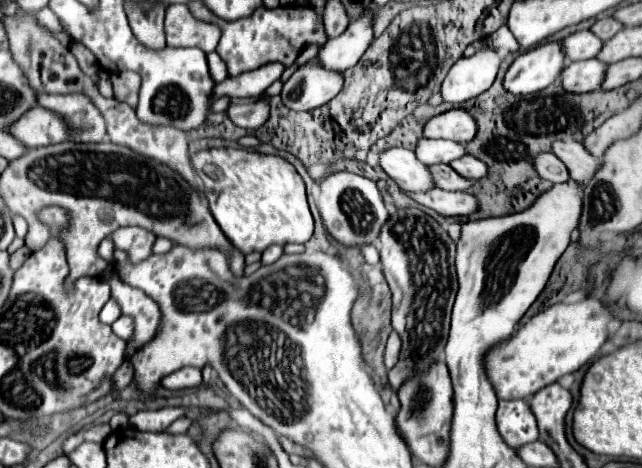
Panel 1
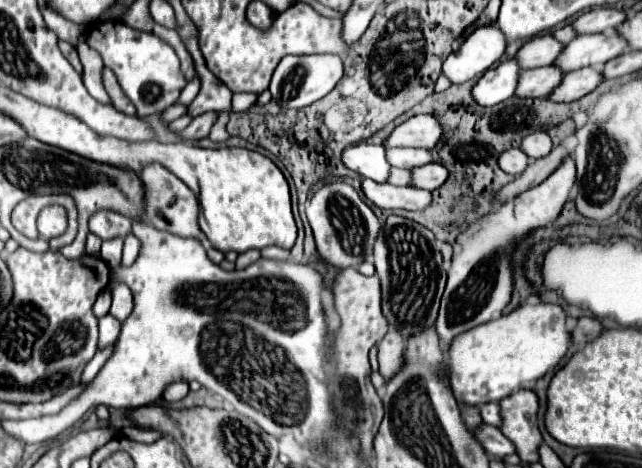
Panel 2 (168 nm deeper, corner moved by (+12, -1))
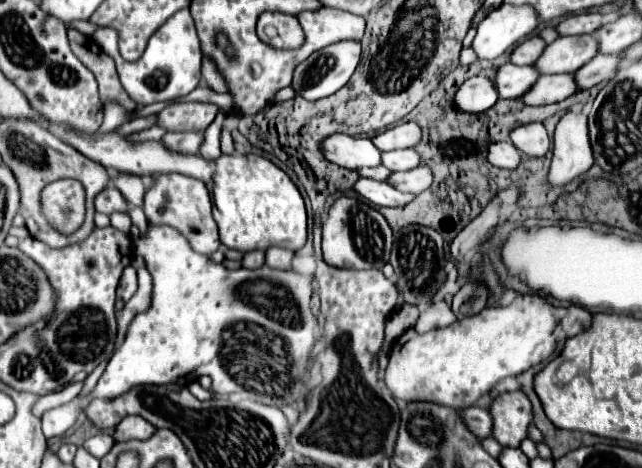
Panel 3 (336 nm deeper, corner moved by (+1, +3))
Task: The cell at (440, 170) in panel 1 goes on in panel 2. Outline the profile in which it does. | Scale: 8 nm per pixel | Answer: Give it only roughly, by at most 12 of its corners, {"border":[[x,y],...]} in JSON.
{"border":[[392,169],[388,183],[412,185],[408,169]]}

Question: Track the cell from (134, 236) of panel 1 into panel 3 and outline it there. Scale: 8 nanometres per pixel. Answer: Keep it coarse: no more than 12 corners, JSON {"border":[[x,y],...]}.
{"border":[[115,185],[95,197],[95,209],[111,215],[127,211],[127,203]]}

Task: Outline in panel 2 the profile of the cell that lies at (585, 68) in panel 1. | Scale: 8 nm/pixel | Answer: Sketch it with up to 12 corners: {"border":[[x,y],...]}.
{"border":[[558,65],[520,75],[518,97],[548,97],[560,85]]}

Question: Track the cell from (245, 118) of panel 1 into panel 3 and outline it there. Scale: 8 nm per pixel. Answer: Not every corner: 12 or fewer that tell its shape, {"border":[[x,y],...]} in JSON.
{"border":[[165,133],[175,153],[197,153],[203,133]]}

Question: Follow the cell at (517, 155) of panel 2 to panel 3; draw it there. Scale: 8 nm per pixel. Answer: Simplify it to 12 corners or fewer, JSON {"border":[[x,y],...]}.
{"border":[[491,143],[487,159],[501,169],[515,169],[521,153],[511,143]]}

